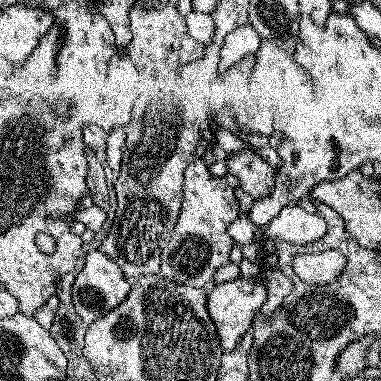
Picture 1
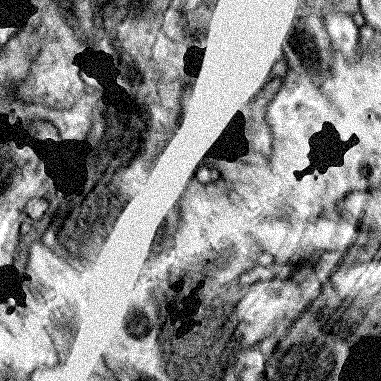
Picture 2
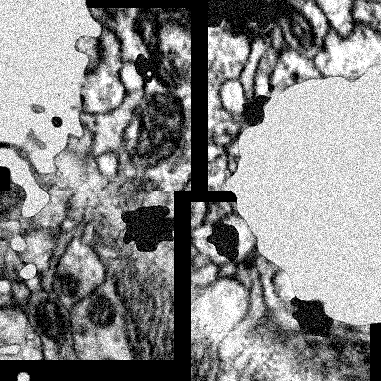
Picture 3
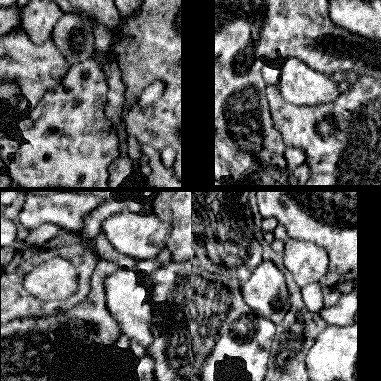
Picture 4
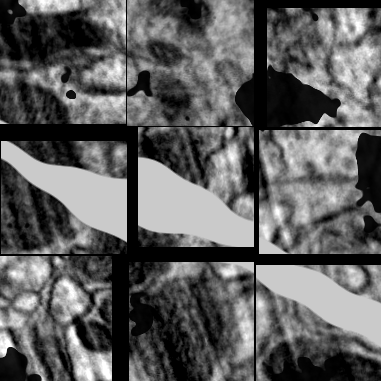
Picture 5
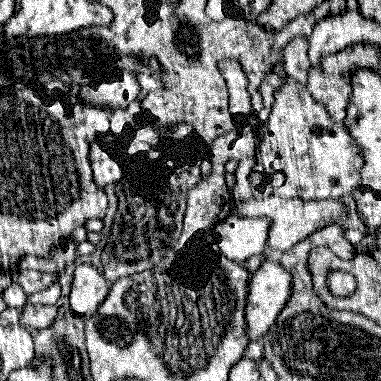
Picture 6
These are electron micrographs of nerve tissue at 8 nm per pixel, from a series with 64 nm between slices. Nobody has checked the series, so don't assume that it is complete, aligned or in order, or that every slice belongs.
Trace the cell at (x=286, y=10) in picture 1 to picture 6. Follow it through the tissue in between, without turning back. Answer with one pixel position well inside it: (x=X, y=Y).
(x=296, y=64)

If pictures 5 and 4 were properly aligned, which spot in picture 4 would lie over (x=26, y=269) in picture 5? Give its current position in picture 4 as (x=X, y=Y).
(x=307, y=258)

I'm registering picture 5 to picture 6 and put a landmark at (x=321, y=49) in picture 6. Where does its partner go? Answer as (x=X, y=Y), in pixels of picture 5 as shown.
(x=342, y=41)

